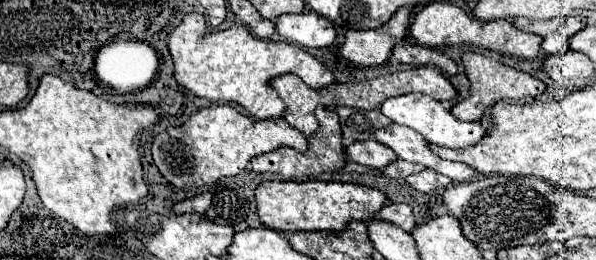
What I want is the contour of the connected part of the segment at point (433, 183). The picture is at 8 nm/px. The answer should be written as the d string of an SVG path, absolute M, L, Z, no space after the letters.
M423 170L411 178L407 178L407 182L421 192L433 192L437 188L447 188L451 184L451 178L435 172L435 170Z

